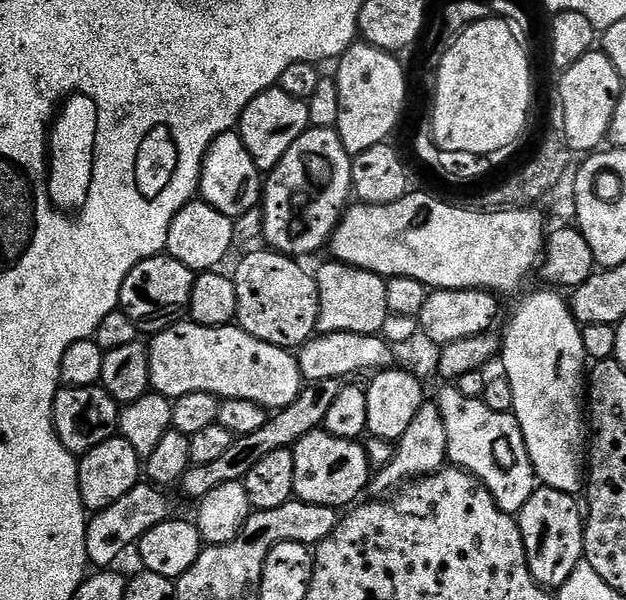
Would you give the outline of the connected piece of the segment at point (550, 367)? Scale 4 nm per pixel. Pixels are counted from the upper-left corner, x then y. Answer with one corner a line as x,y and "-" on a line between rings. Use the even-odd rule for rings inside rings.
543,289
528,295
515,308
506,331
501,331
500,361
506,369
503,370
504,377
510,381
512,388
512,413
522,429
537,481
542,486
577,495
584,486
584,459
588,454
588,438
584,433
584,375
588,370
588,357
582,339
583,327
578,325
574,313
570,311
569,301
553,289

